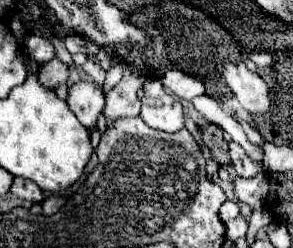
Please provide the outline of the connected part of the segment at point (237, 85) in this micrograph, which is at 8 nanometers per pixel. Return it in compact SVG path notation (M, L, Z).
M229 62L225 64L223 72L225 82L229 84L231 92L239 100L239 104L251 114L251 116L263 116L271 108L271 96L269 86L265 80L253 72L247 70L243 62Z

